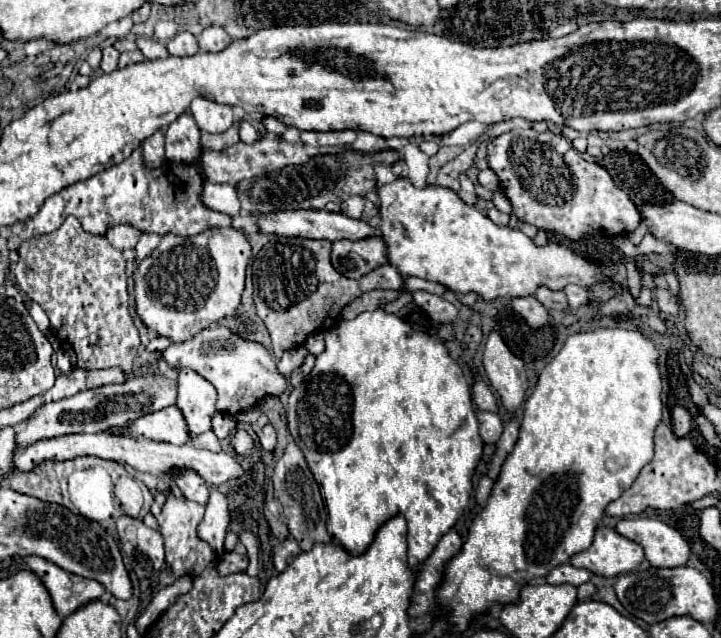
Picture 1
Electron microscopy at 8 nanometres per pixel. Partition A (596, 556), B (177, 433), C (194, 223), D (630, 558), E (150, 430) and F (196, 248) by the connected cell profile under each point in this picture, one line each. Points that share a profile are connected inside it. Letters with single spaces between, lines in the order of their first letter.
A D
B E
C
F

